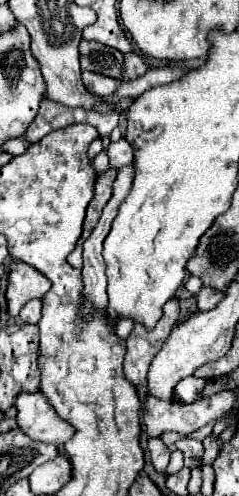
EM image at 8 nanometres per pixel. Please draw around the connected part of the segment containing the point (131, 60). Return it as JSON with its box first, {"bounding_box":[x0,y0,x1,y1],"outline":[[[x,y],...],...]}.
{"bounding_box":[121,53,147,81],"outline":[[[127,53],[125,55],[125,63],[123,63],[123,79],[121,81],[133,81],[137,77],[141,77],[147,71],[143,57],[135,55],[135,53]]]}

